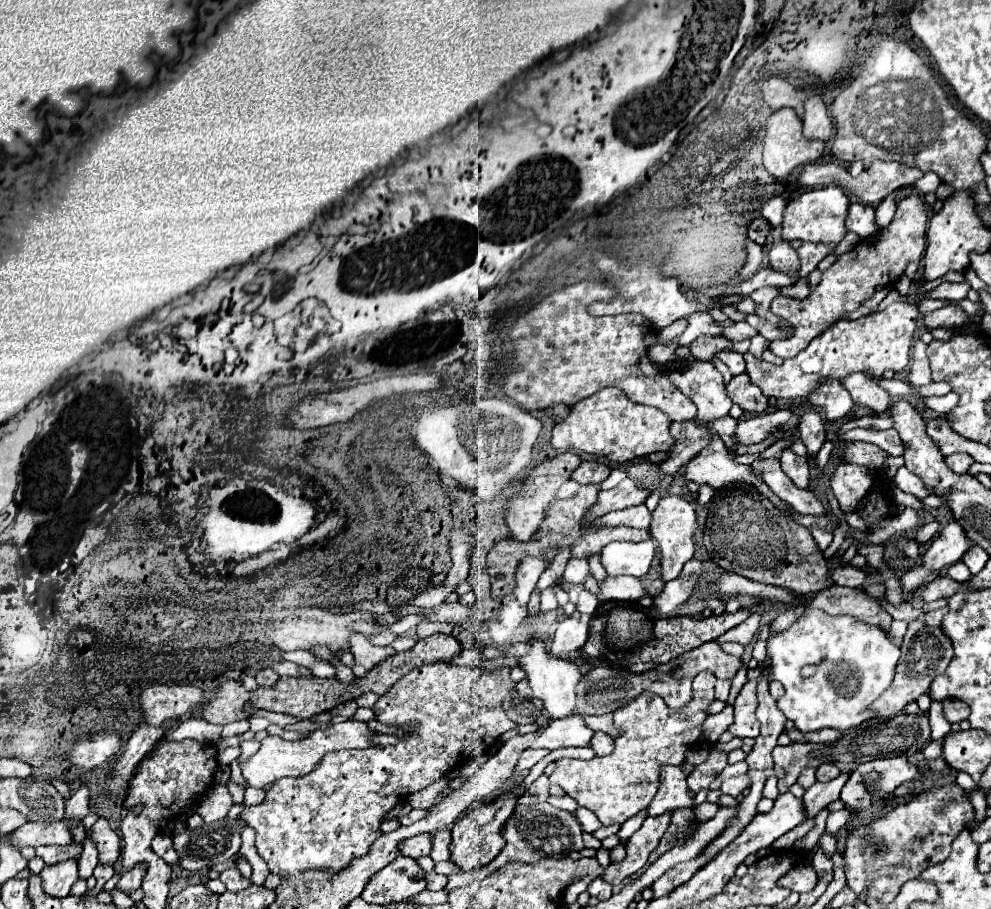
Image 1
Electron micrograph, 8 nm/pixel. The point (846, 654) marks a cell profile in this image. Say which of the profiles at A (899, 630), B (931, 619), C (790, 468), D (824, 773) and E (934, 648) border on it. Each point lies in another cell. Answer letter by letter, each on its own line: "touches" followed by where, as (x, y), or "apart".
A: touches (891, 641)
B: apart
C: apart
D: apart
E: touches (888, 687)

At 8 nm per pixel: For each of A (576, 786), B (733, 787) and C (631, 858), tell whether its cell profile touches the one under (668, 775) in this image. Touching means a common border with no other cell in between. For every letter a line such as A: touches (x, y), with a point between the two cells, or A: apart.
A: touches (658, 780)
B: apart
C: touches (660, 813)

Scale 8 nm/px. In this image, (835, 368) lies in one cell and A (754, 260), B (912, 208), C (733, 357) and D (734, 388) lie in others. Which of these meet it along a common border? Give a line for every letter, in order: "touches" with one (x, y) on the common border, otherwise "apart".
A: apart
B: touches (812, 339)
C: touches (745, 363)
D: touches (756, 385)

